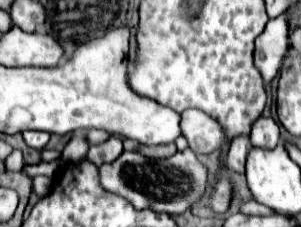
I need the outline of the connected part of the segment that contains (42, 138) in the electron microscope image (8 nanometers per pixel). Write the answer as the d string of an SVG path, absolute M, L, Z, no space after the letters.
M24 131L22 135L24 135L26 145L32 149L38 149L38 151L44 149L50 141L50 133L44 133L44 131Z

